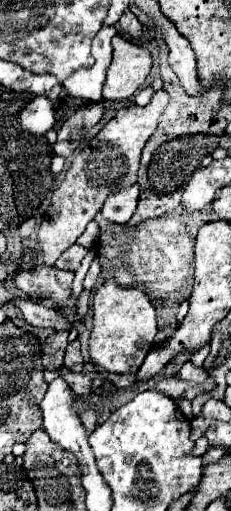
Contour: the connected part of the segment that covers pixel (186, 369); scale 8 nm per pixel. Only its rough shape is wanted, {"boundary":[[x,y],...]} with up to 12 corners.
{"boundary":[[191,361],[179,369],[177,379],[201,385],[207,379],[203,367]]}

